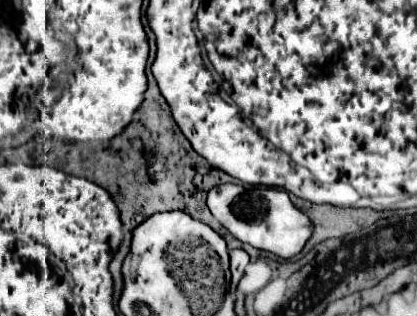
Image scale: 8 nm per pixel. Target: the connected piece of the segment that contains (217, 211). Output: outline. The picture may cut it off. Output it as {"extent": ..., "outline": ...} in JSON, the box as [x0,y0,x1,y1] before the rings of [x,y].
{"extent":[207,185,311,259],"outline":[[[219,185],[207,193],[207,207],[213,217],[241,243],[249,243],[257,249],[275,253],[283,259],[297,255],[307,239],[311,237],[311,223],[305,213],[301,213],[281,189],[269,187],[245,187],[245,185]]]}

